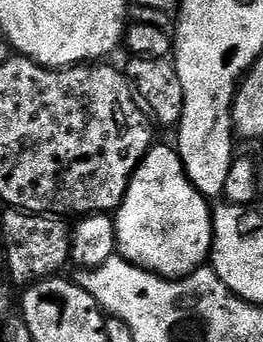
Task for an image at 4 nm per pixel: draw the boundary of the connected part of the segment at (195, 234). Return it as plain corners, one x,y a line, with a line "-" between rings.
155,144
142,158
129,180
124,201
116,209
114,224
118,255
165,279
189,276
212,255
212,207
190,183
181,156
172,145

